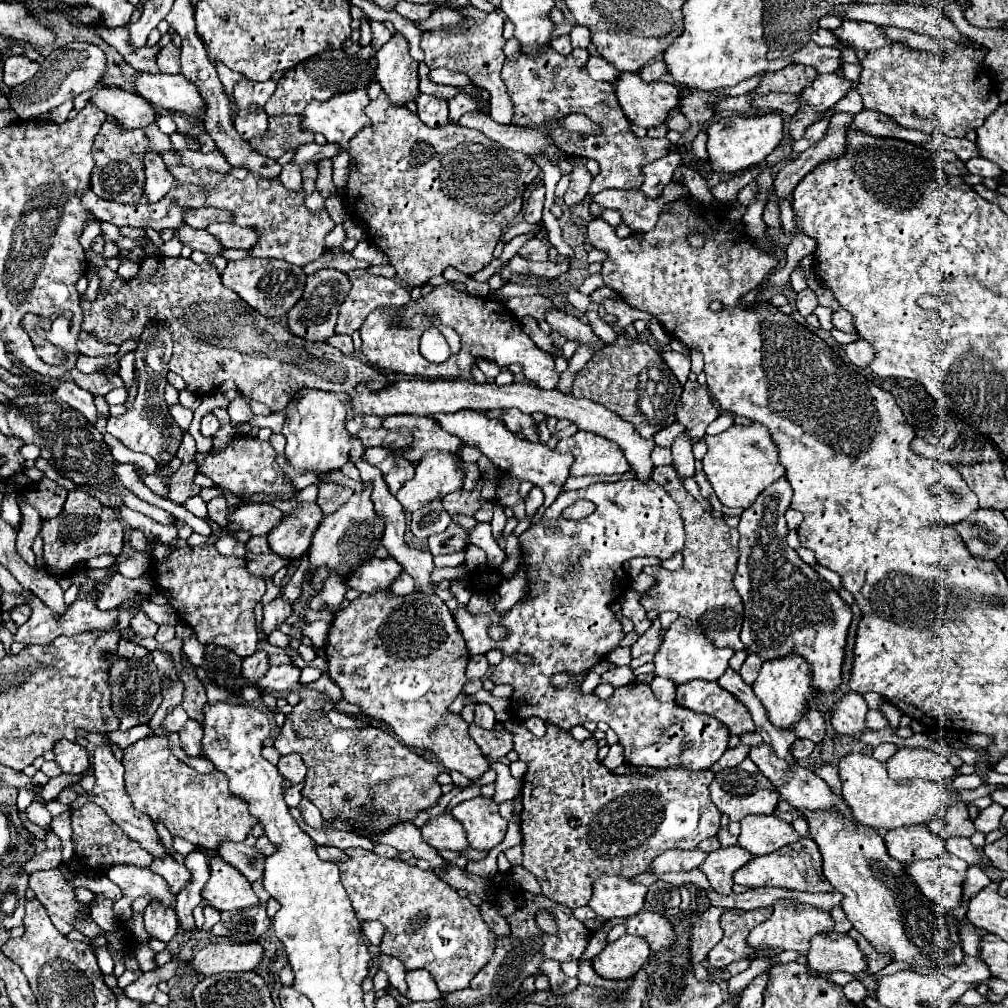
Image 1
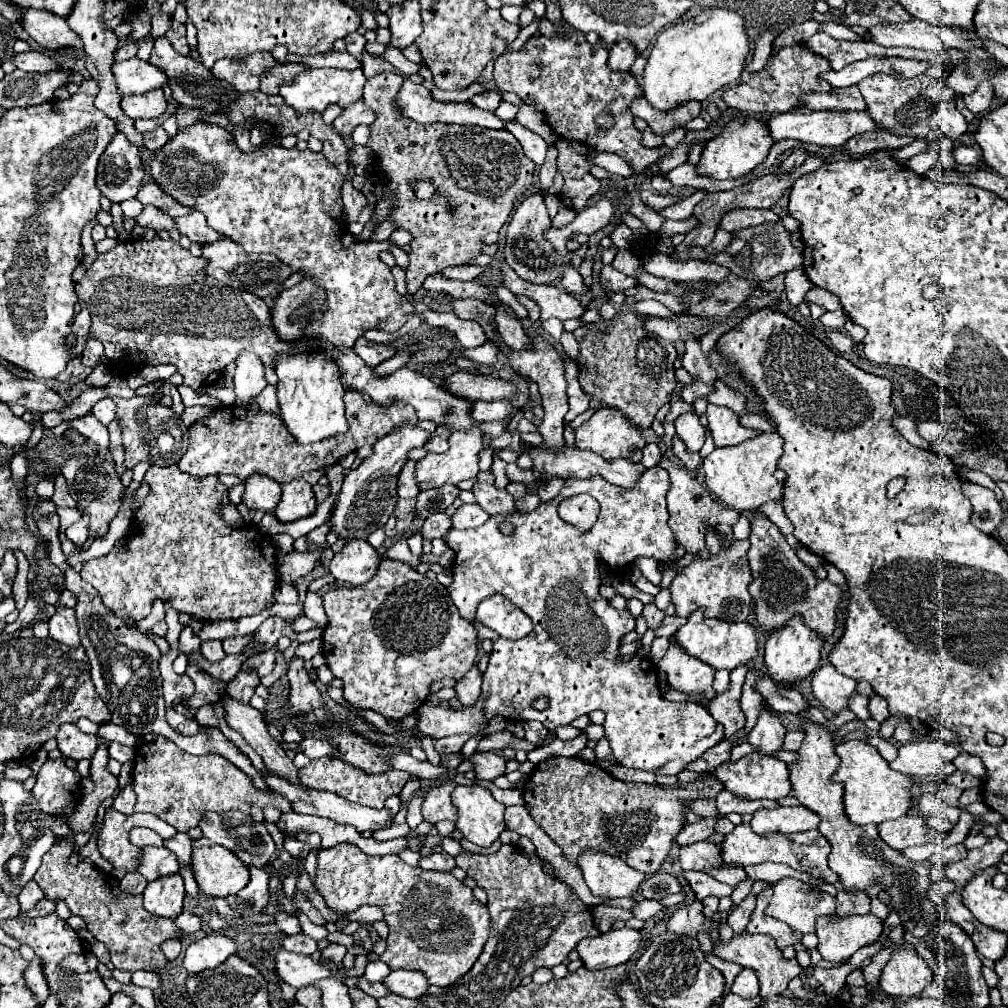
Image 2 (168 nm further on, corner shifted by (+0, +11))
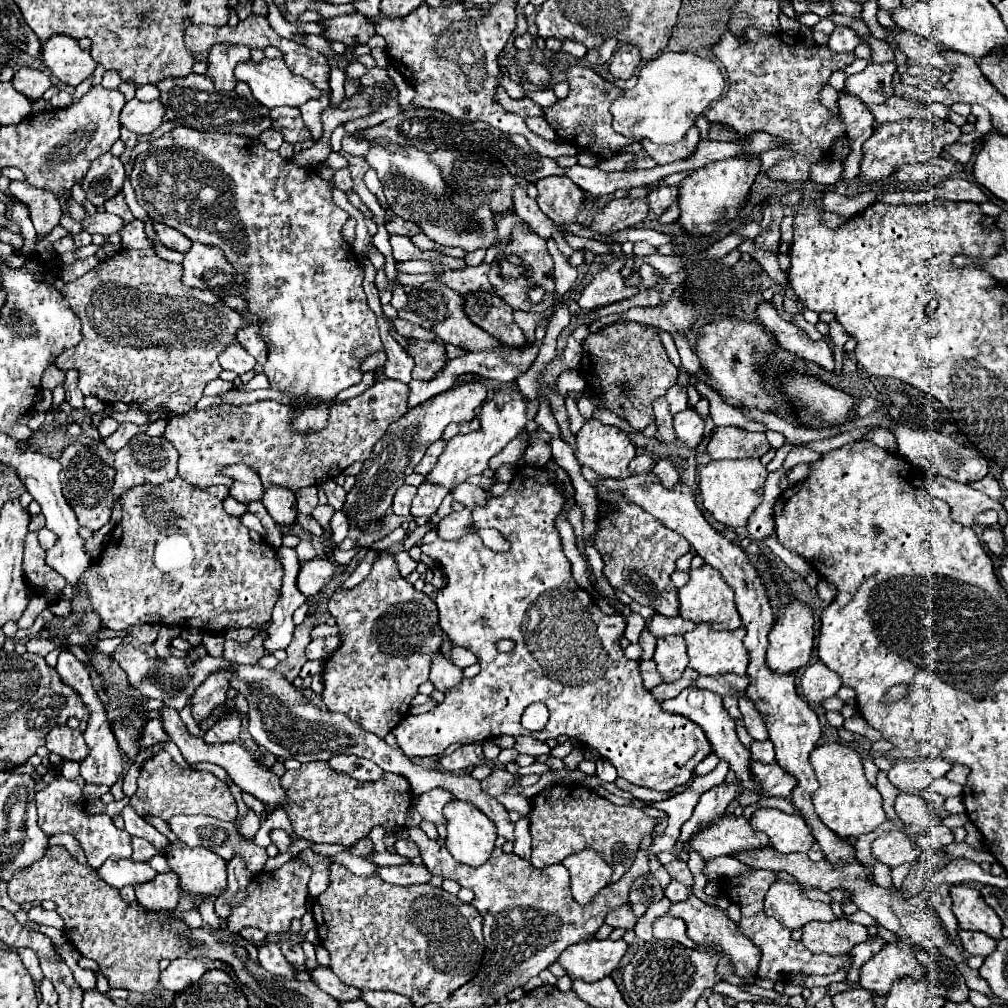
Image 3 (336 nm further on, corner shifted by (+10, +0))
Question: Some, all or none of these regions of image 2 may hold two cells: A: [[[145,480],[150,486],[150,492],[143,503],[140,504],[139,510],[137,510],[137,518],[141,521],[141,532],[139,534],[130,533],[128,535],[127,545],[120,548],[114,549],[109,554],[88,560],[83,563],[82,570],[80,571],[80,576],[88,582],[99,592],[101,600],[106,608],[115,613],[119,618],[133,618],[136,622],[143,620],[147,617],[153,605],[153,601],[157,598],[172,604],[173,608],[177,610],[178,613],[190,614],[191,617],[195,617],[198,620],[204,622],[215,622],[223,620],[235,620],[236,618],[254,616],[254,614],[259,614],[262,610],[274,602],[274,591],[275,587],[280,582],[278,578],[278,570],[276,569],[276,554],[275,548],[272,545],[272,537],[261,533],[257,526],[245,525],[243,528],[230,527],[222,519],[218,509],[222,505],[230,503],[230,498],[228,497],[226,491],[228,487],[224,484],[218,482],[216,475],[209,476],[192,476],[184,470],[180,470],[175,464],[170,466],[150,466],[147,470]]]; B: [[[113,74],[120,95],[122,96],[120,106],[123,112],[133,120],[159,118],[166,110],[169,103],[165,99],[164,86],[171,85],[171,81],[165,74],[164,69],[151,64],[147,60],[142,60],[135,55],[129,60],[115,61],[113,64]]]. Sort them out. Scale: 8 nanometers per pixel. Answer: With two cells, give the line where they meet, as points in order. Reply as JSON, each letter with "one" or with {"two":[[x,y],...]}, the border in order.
{"A":"one","B":{"two":[[161,89],[151,89],[144,93],[125,94],[122,97]]}}

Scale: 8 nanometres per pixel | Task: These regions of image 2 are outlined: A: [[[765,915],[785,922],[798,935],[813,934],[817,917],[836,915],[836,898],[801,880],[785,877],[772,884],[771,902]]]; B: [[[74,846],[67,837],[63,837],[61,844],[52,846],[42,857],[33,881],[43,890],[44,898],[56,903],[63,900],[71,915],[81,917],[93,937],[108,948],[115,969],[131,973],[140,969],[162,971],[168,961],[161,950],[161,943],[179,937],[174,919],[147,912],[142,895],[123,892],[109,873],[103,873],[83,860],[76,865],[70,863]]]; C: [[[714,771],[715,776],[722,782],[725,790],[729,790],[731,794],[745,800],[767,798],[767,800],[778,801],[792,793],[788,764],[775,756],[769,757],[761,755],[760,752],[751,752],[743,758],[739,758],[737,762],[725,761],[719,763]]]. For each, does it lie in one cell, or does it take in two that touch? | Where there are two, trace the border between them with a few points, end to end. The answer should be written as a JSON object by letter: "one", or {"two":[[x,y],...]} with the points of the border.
{"A":"one","B":"one","C":"one"}

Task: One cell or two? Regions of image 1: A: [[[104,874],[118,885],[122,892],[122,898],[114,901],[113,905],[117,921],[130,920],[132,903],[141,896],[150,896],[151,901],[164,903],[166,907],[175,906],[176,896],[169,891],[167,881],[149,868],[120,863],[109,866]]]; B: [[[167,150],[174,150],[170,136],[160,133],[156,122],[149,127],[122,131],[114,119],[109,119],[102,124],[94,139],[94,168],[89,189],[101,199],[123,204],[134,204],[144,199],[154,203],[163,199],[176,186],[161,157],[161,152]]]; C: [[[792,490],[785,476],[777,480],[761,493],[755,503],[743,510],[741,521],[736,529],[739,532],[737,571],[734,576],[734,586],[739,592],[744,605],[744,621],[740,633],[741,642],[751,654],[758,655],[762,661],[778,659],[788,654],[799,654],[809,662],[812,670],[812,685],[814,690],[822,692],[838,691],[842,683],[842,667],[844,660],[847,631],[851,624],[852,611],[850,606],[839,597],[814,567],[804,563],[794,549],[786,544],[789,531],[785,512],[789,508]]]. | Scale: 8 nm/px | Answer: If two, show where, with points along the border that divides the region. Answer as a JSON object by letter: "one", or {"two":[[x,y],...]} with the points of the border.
{"A":"one","B":{"two":[[160,154],[152,150],[148,150],[143,154],[143,195],[145,198]]},"C":"one"}

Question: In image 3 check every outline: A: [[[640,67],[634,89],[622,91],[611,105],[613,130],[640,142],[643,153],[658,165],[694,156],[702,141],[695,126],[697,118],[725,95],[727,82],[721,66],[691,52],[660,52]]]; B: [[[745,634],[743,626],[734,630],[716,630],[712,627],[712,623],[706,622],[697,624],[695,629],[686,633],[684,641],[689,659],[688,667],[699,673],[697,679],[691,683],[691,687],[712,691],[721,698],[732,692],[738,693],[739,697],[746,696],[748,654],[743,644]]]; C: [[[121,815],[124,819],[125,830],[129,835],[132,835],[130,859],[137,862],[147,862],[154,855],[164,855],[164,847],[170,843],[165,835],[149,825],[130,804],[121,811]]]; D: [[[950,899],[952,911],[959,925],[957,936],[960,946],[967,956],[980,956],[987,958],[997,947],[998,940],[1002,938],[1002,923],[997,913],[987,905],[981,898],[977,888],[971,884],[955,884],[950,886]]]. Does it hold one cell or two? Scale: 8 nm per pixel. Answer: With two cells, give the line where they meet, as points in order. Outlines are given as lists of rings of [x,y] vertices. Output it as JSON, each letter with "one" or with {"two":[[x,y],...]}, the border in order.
{"A":{"two":[[694,126],[683,138],[676,142],[660,144],[649,139],[644,139],[640,142]]},"B":{"two":[[699,675],[718,675],[727,672],[745,675]]},"C":{"two":[[132,836],[139,836],[148,840],[159,853]]},"D":{"two":[[959,930],[979,930],[997,940]]}}

